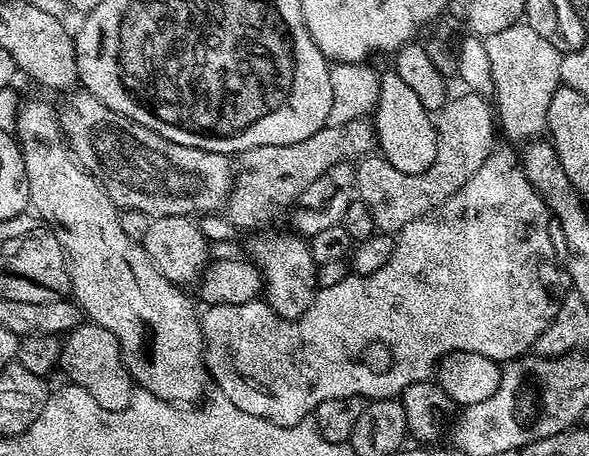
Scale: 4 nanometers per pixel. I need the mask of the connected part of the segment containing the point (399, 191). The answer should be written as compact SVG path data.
M465 92L464 97L453 96L438 114L436 154L434 163L421 173L403 173L379 155L369 155L355 166L356 191L359 200L370 207L377 230L397 234L406 223L414 223L422 215L436 209L450 195L454 195L486 163L498 144L498 121L489 98Z

